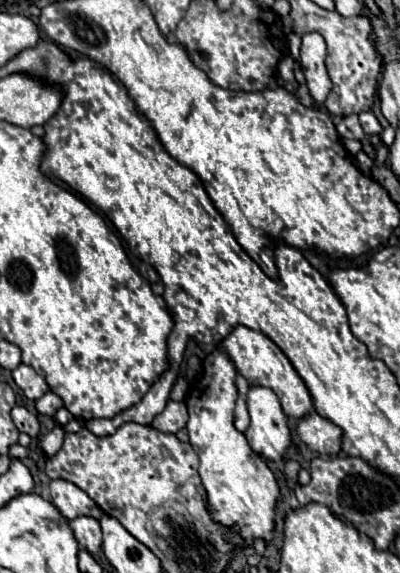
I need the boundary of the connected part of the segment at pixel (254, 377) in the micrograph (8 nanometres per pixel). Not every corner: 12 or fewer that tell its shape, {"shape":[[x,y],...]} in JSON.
{"shape":[[238,325],[220,345],[288,417],[314,411],[308,387],[270,337]]}

